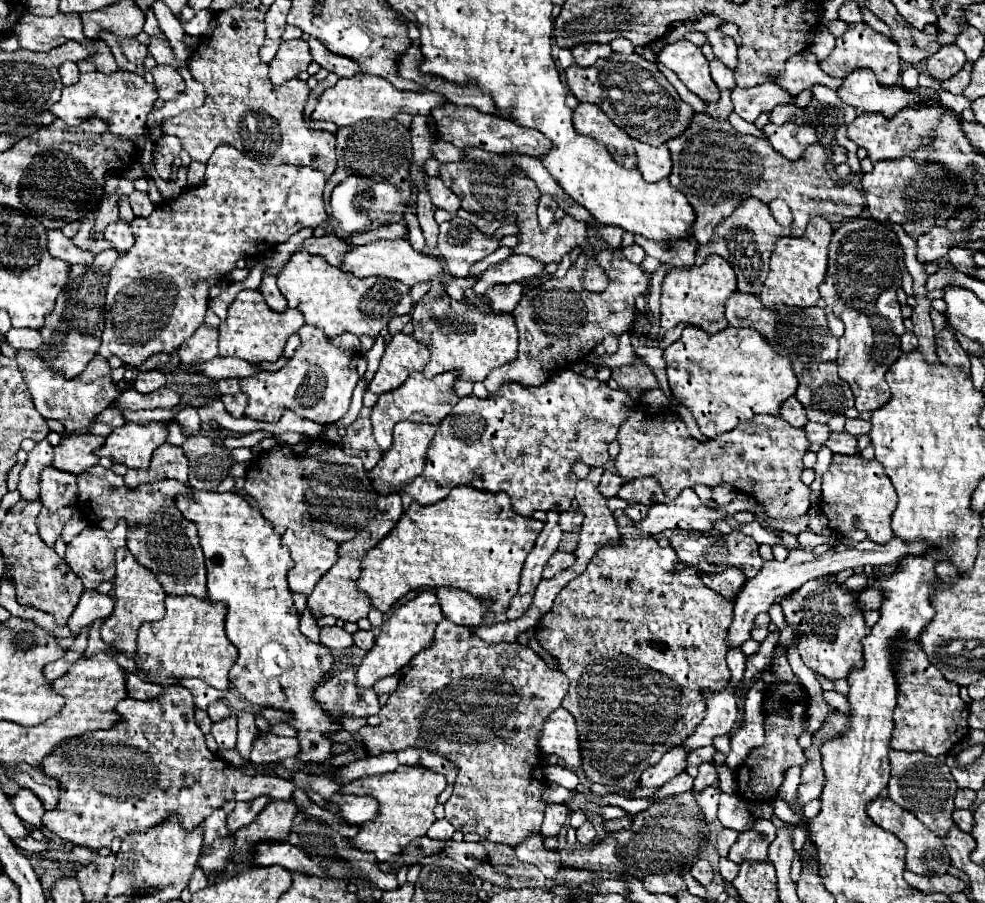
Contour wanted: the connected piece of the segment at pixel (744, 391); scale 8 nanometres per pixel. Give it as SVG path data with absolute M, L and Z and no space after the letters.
M685 326L681 338L663 356L675 398L691 410L707 438L725 434L757 414L779 414L781 404L799 386L791 360L777 354L753 328L729 326L717 334L707 334L701 328Z

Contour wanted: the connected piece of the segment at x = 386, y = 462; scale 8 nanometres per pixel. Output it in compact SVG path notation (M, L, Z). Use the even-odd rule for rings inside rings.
M399 422L393 430L393 444L389 450L385 450L381 462L377 464L377 468L373 470L373 488L379 494L391 494L391 492L401 492L407 484L413 482L413 478L417 478L425 466L425 454L429 448L429 442L433 440L435 432L439 430L439 426L435 424L427 424L427 422Z

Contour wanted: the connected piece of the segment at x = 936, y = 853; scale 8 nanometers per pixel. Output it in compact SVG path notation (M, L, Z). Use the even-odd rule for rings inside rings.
M877 798L867 806L867 814L869 818L881 826L883 830L895 834L905 846L907 846L907 870L919 876L943 876L947 874L949 868L949 852L945 850L941 838L937 834L933 834L927 826L921 824L921 820L917 820L911 812L903 810L901 806L897 806L893 800L889 798Z

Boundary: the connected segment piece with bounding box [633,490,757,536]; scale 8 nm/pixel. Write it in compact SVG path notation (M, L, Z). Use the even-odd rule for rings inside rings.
M683 490L675 500L669 500L665 498L663 502L655 504L655 506L649 506L649 512L647 512L647 518L643 518L641 522L633 522L633 526L645 534L661 534L665 530L673 530L673 528L679 528L679 530L695 530L695 532L709 532L713 528L713 522L719 520L719 518L725 518L725 516L733 516L735 512L757 512L757 502L753 502L753 498L749 498L747 494L739 494L731 504L719 508L719 510L713 510L713 508L707 508L699 496L695 494L695 490Z

